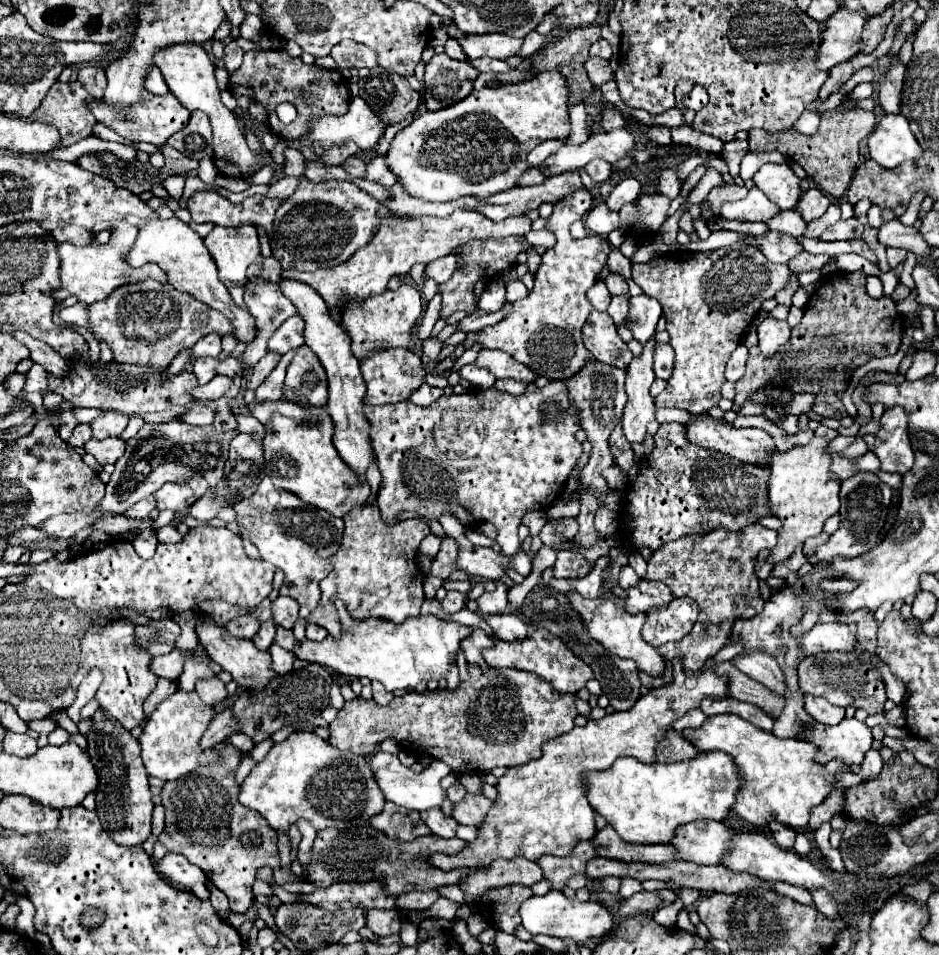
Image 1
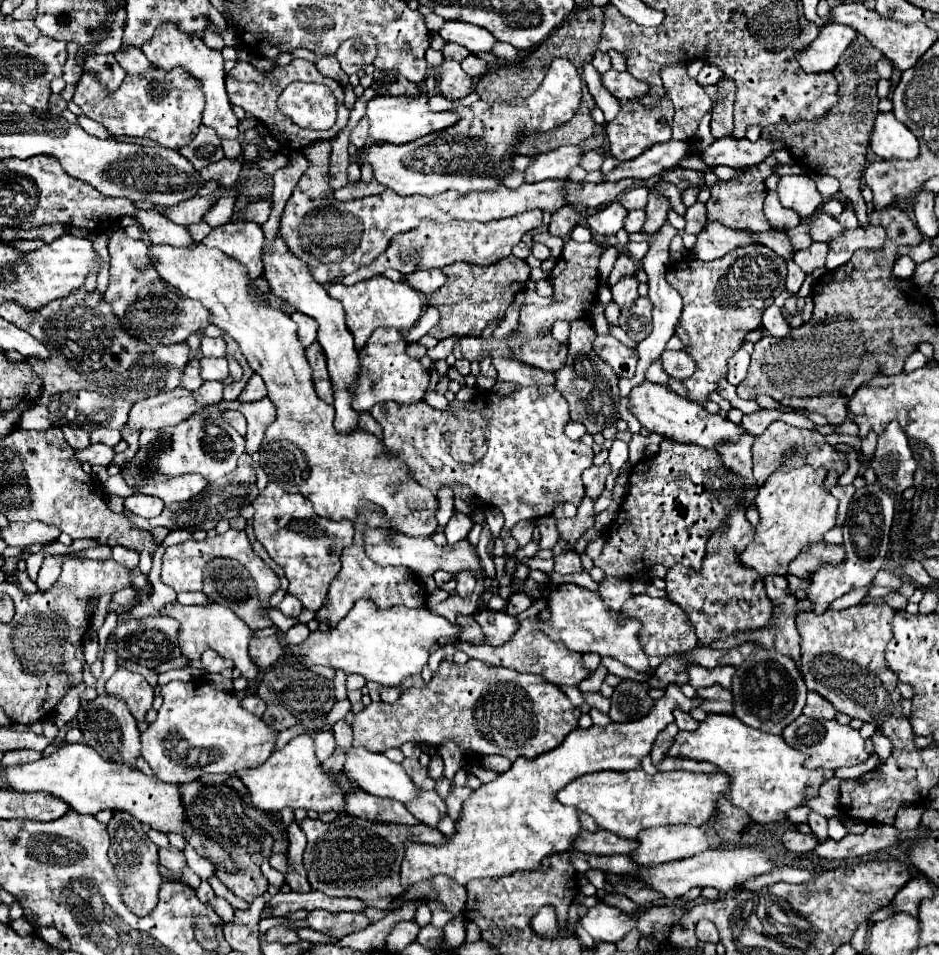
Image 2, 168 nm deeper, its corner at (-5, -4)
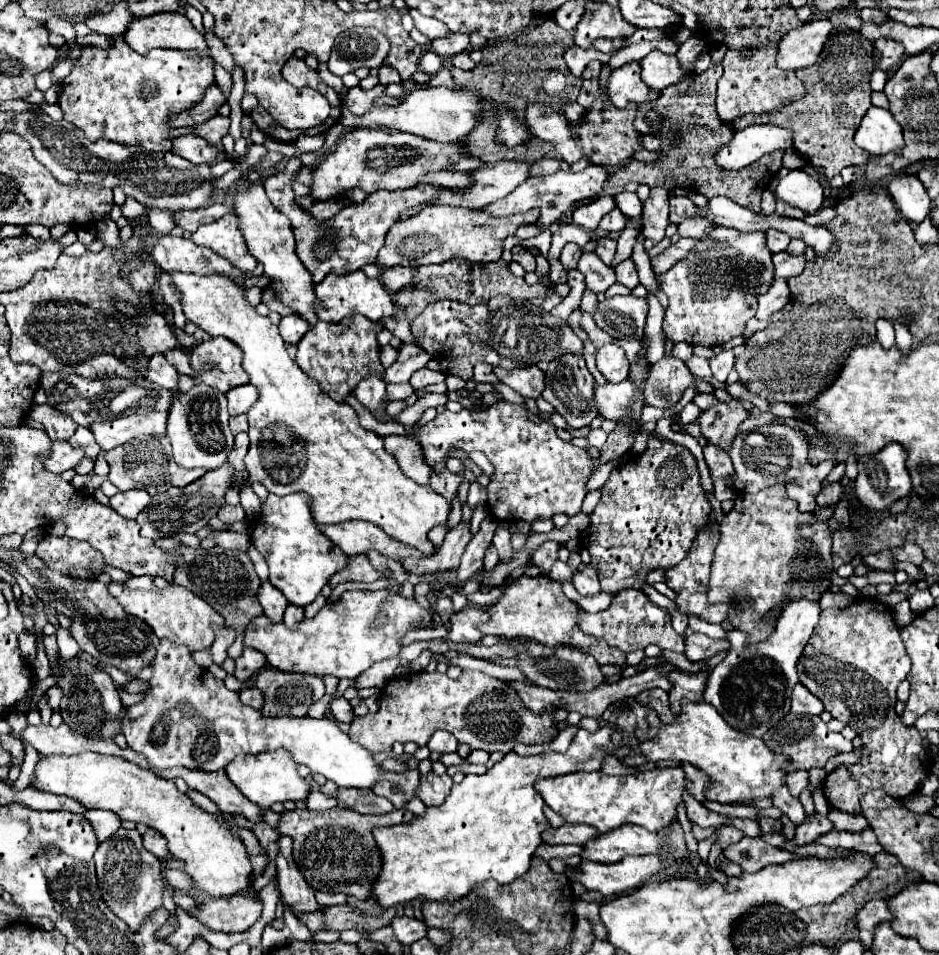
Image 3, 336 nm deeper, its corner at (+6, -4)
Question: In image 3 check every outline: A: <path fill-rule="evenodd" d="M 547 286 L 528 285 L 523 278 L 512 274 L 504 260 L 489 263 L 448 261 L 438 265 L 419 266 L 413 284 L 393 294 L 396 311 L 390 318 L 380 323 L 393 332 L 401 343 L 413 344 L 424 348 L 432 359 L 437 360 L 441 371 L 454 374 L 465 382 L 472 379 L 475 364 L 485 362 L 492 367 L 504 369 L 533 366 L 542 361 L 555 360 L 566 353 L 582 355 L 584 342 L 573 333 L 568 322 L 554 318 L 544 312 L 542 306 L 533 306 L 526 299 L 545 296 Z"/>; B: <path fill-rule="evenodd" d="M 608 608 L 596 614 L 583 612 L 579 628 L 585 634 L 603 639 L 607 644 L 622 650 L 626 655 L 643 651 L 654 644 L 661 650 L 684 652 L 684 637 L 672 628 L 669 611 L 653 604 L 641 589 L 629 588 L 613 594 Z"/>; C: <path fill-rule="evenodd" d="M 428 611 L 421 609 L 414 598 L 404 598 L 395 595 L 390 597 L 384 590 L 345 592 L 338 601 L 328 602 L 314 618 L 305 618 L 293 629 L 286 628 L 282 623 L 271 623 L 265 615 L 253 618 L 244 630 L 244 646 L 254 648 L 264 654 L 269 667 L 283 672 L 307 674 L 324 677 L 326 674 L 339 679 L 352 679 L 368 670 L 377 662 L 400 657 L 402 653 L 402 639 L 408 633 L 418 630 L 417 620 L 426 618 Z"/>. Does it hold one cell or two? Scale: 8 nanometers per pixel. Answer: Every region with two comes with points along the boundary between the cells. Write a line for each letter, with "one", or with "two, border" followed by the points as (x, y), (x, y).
A: two, border (525, 301), (502, 294), (477, 305), (450, 299), (433, 301), (410, 324), (416, 344)
B: one
C: one

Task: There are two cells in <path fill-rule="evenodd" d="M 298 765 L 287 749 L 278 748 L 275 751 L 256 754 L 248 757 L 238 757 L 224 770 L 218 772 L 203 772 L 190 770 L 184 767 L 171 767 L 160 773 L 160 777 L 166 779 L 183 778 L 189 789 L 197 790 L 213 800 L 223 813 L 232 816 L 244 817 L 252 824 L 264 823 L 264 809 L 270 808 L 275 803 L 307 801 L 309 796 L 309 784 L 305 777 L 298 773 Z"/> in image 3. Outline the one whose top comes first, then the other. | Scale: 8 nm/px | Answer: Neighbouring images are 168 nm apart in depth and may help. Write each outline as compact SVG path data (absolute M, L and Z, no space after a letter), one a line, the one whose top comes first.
M278 748L278 750L254 756L238 757L234 762L230 762L230 765L226 766L224 770L229 780L248 801L268 809L275 803L290 800L293 802L307 801L309 784L305 782L305 777L301 777L298 773L298 767L289 750Z
M171 767L171 769L160 773L160 777L166 779L183 778L189 789L197 790L213 800L217 806L220 806L223 813L244 817L252 824L262 825L264 823L264 808L248 801L229 780L225 770L208 773L184 767Z

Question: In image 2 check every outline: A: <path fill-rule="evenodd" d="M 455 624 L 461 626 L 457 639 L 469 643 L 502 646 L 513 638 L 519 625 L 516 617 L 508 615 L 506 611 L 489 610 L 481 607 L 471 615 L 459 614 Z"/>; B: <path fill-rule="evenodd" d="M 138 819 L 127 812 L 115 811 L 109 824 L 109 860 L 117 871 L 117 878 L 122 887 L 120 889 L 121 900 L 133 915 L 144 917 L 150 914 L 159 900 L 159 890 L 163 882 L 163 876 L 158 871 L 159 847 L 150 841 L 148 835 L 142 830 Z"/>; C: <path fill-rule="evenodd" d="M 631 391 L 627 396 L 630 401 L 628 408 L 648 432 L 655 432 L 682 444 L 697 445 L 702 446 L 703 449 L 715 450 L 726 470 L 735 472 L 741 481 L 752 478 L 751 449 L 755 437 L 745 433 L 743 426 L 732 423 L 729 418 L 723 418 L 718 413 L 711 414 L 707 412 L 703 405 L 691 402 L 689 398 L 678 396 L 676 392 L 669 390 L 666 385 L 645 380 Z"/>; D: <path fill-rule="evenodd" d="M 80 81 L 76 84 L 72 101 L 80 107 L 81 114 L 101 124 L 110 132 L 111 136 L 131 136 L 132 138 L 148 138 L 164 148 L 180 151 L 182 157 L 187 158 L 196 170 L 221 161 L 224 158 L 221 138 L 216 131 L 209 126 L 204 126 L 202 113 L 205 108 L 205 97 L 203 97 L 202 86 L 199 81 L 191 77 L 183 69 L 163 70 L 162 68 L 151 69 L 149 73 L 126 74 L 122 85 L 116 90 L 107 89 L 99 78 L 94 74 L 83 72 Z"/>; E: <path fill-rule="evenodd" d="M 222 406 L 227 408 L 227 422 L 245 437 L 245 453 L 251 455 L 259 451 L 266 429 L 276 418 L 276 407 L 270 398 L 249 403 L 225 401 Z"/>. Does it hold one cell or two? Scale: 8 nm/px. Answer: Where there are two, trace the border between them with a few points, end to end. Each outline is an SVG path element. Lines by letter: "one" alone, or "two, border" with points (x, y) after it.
A: two, border (473, 614), (473, 619), (480, 626), (482, 638), (485, 642)
B: one
C: two, border (744, 433), (736, 440), (720, 443), (716, 449)
D: two, border (202, 123), (192, 139), (180, 150)
E: two, border (227, 410), (229, 408), (237, 409), (245, 418), (245, 436)

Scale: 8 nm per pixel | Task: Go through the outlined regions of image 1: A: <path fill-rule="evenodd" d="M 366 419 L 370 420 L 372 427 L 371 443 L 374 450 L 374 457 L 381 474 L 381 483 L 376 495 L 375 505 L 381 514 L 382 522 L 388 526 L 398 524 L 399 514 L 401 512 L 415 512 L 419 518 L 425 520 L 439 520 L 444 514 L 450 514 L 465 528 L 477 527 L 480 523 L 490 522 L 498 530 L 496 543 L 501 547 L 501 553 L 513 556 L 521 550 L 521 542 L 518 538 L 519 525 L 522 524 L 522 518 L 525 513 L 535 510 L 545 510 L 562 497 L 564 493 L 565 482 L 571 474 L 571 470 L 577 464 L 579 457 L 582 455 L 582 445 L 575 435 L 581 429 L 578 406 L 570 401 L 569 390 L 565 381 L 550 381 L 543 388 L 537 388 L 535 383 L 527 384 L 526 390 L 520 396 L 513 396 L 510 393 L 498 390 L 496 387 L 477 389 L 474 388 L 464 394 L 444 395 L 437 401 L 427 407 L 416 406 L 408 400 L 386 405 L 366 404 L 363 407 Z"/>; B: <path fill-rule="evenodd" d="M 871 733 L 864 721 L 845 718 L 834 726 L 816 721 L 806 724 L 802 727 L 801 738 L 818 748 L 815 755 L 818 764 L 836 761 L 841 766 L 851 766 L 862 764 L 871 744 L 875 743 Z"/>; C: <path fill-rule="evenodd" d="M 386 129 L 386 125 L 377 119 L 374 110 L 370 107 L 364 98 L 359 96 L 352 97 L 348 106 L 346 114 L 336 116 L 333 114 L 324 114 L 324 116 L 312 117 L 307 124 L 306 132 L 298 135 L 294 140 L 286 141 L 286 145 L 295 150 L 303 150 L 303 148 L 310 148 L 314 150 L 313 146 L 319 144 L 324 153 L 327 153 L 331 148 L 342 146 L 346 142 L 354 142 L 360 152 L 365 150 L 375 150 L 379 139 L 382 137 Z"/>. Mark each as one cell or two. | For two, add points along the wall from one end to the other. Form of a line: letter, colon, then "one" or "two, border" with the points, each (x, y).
A: one
B: one
C: one

